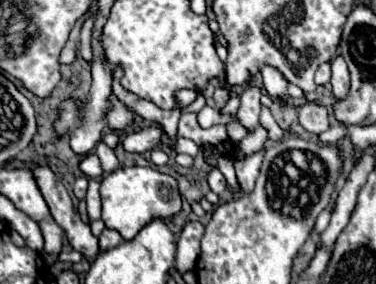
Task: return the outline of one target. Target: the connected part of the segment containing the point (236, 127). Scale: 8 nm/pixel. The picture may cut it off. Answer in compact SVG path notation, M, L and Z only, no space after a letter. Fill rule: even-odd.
M230 122L230 124L226 124L226 128L228 128L228 136L230 136L230 140L234 144L238 144L240 140L244 140L244 138L250 136L250 132L240 122Z

